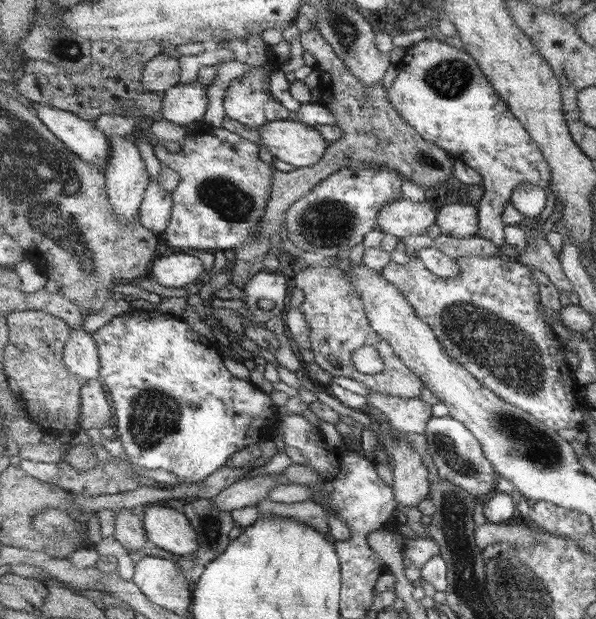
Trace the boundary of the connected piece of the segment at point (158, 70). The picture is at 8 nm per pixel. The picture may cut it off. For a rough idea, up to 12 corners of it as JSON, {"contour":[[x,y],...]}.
{"contour":[[158,54],[144,67],[144,86],[165,93],[180,84],[180,60]]}

